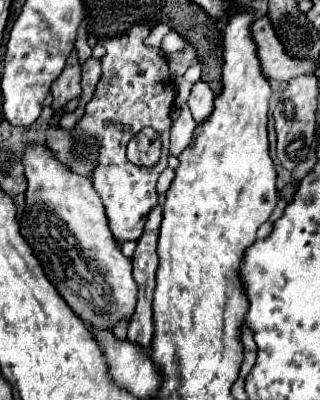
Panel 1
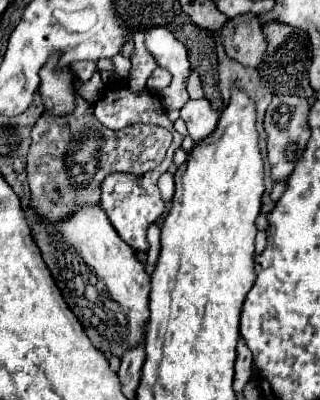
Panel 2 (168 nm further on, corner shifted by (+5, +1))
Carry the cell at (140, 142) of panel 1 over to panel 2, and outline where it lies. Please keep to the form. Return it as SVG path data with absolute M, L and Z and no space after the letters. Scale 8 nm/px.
M75 94L73 114L65 114L57 118L57 116L51 116L49 112L43 112L31 130L31 140L33 142L27 154L27 178L29 178L29 186L33 194L31 208L41 216L59 220L75 212L75 204L85 204L85 202L99 204L99 184L103 182L107 174L111 172L143 174L159 166L171 144L171 134L165 128L155 126L155 124L133 124L119 132L113 132L105 128L101 122L97 122L93 116L93 106L85 102L79 94Z

